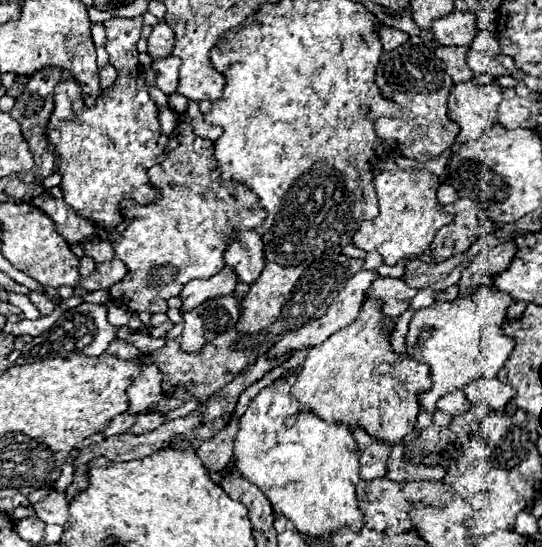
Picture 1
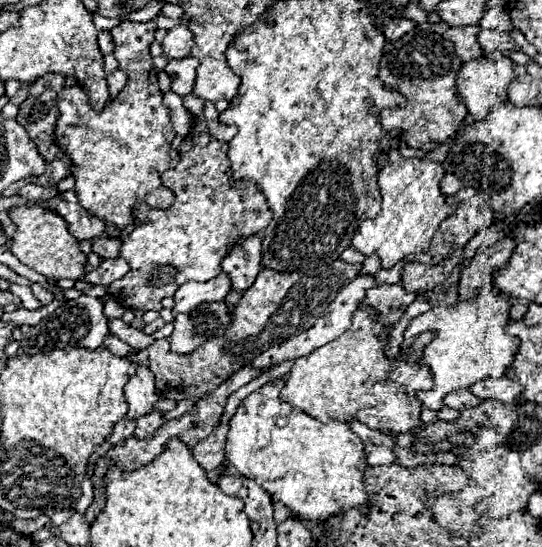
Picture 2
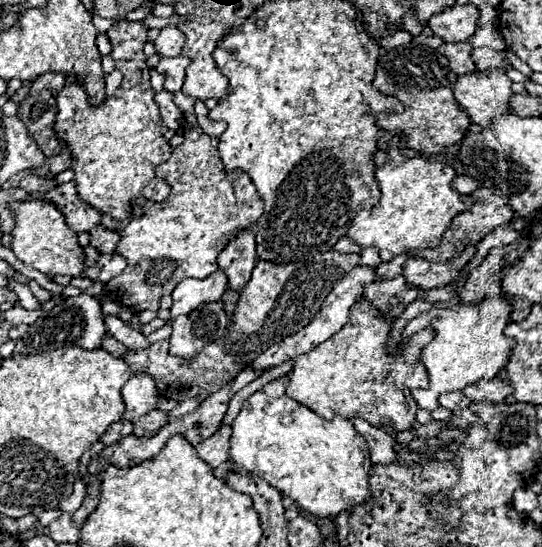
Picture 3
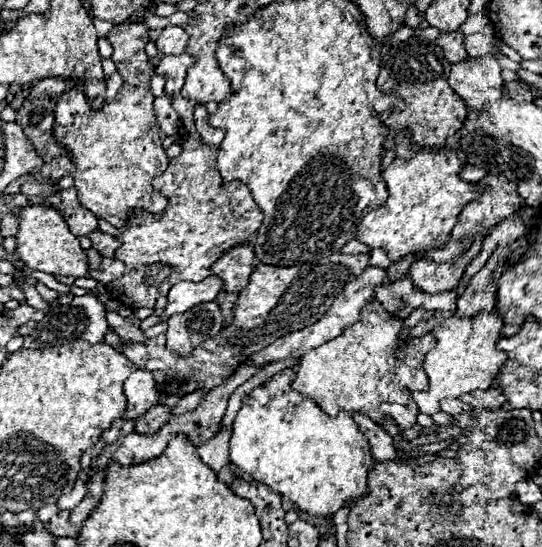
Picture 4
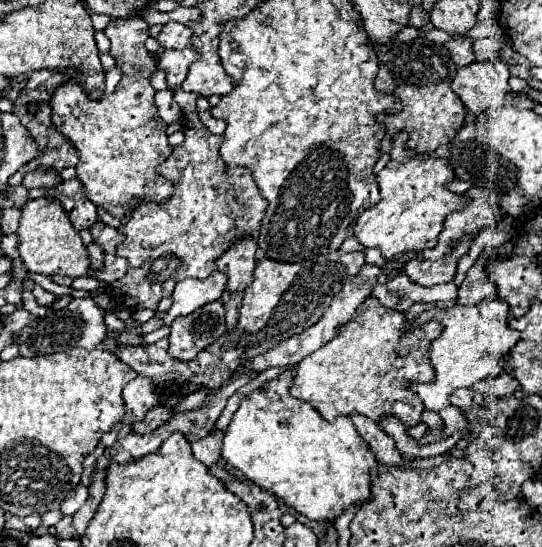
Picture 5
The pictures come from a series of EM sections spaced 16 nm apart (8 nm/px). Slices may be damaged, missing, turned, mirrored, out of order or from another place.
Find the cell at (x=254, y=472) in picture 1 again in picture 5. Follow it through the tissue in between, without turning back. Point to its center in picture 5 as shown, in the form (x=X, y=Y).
(x=320, y=468)

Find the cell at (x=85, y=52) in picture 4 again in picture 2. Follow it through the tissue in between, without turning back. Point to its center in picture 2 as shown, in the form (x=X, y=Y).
(x=59, y=37)

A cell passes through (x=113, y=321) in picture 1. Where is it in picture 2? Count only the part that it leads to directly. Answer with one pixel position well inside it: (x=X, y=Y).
(x=114, y=309)

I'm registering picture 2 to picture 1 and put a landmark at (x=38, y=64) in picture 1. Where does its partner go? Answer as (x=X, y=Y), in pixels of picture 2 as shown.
(x=40, y=71)

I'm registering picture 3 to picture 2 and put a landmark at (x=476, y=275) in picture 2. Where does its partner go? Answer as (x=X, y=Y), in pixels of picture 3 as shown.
(x=485, y=275)

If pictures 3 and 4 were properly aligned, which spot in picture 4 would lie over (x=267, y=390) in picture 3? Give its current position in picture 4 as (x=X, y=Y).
(x=269, y=384)

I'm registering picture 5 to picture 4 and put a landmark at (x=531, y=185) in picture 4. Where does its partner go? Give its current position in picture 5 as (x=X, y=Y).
(x=512, y=199)

